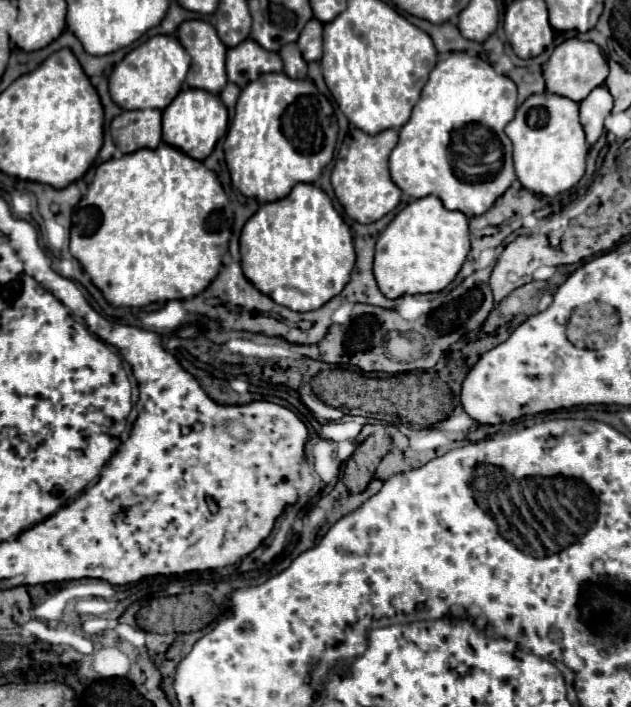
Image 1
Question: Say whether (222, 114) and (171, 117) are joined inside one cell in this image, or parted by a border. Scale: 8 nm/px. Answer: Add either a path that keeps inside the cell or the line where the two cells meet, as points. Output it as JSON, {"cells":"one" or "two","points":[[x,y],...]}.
{"cells":"one","points":[[222,115],[208,128]]}

